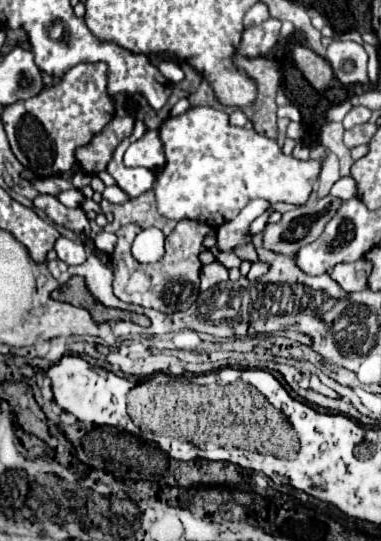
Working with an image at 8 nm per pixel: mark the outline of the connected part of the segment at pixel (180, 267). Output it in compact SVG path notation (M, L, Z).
M188 218L180 220L166 240L164 258L158 260L156 264L140 264L132 256L130 246L132 246L132 240L136 238L138 232L140 232L140 228L136 224L126 224L116 232L118 242L116 242L116 248L112 252L114 294L122 302L154 308L154 310L160 310L164 314L188 310L200 294L200 270L202 270L202 266L200 266L198 256L204 250L202 242L204 242L204 236L210 232L210 226L196 222L196 220L188 220Z

